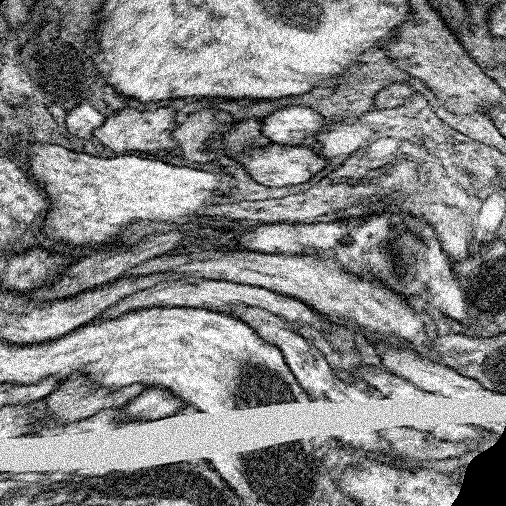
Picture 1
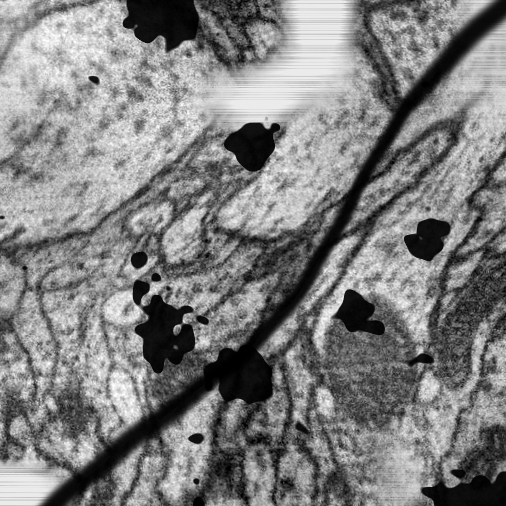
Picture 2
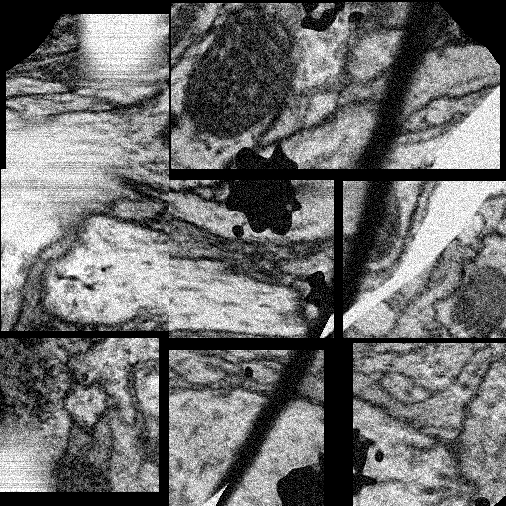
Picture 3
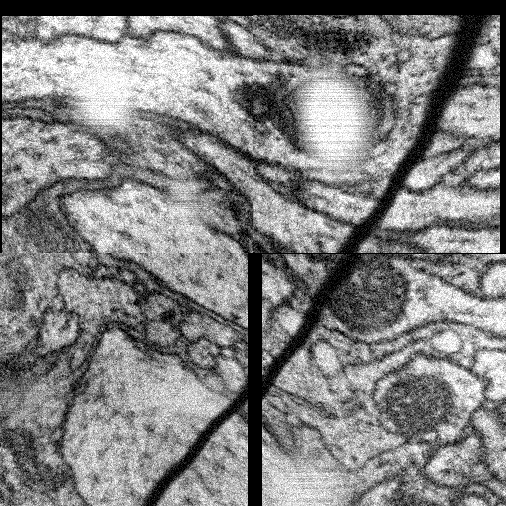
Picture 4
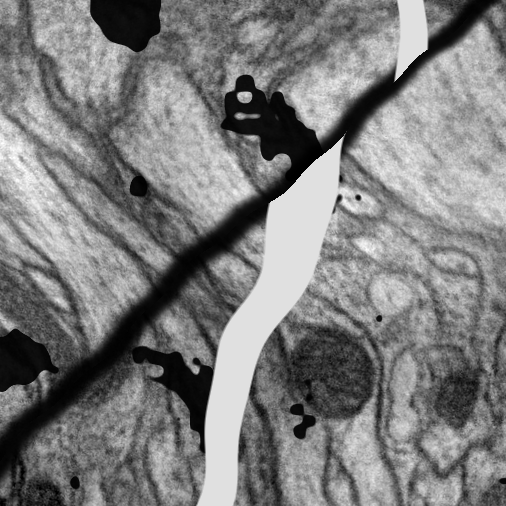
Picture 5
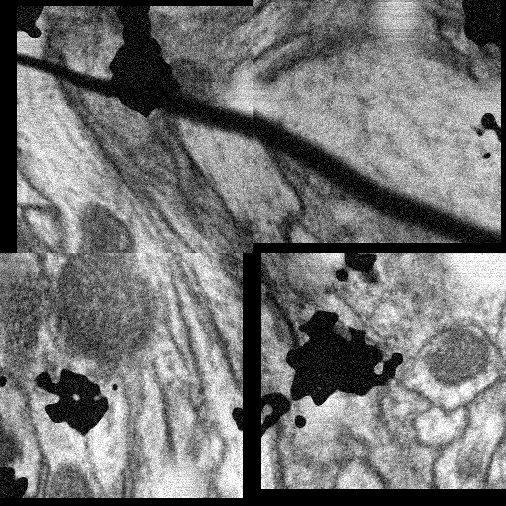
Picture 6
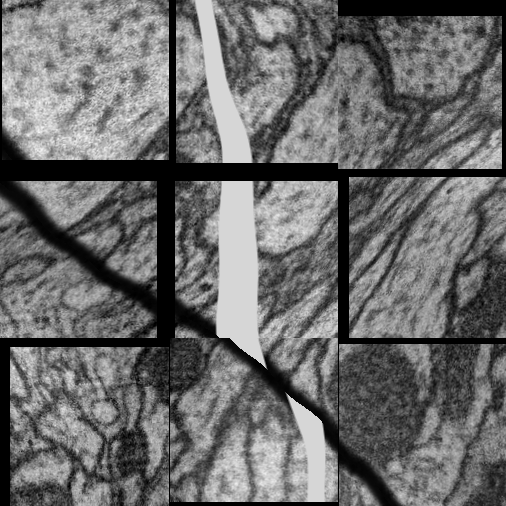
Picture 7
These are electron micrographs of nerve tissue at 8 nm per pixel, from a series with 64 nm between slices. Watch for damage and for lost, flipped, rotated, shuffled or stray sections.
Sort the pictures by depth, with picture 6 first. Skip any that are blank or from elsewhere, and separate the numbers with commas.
6, 4, 3, 5, 2, 7, 1

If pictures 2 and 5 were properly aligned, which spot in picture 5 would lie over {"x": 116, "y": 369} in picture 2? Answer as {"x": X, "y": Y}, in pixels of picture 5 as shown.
{"x": 410, "y": 350}

